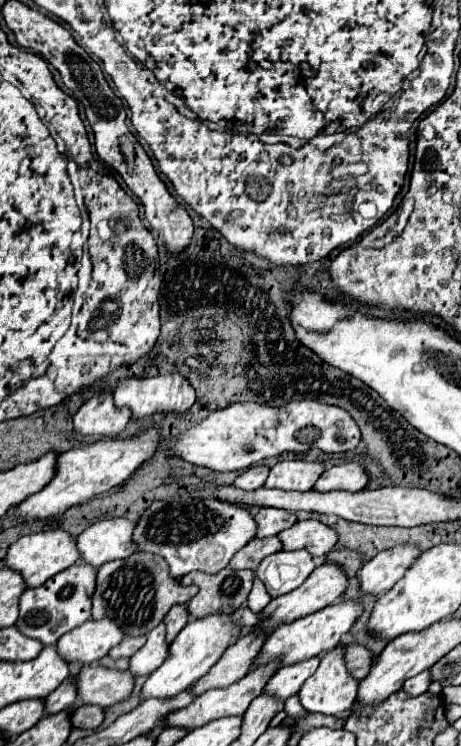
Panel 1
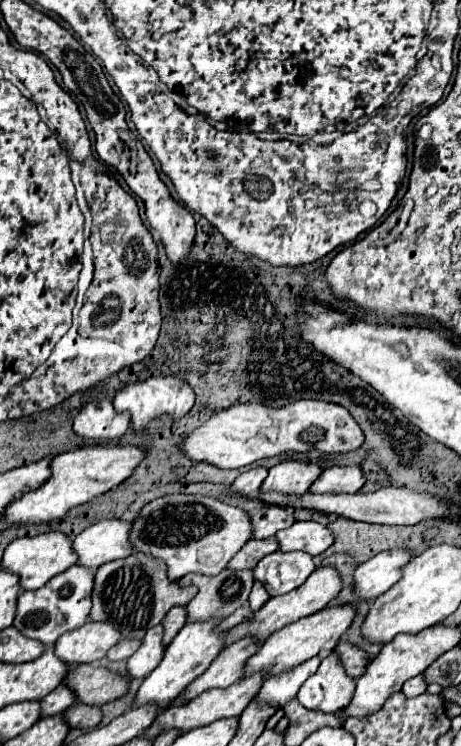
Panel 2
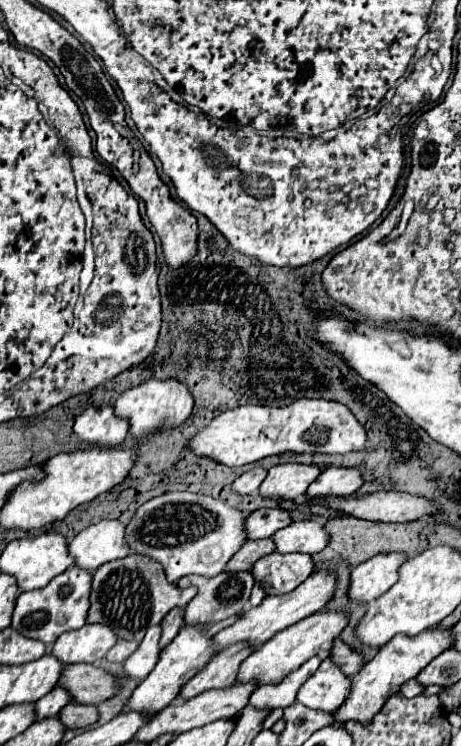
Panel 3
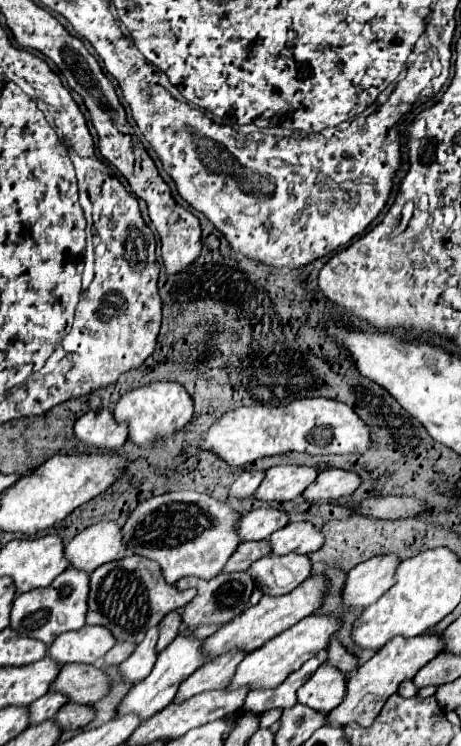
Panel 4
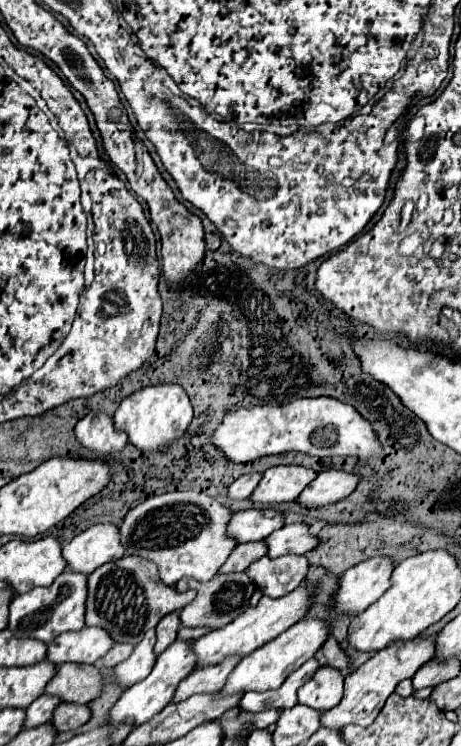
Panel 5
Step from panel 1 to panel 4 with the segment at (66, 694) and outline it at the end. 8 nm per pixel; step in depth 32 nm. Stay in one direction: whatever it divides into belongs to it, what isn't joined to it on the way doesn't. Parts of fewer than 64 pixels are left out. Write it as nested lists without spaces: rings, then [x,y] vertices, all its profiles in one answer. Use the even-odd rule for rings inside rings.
[[[48,692],[42,698],[38,698],[30,706],[30,724],[40,724],[48,718],[54,718],[56,712],[68,702],[68,698],[62,692]]]

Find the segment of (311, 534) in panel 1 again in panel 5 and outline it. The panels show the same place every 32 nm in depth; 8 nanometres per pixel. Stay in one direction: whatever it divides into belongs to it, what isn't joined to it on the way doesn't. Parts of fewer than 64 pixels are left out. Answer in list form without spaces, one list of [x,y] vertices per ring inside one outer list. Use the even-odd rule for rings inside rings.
[[[288,524],[266,538],[268,556],[278,558],[284,554],[306,554],[318,546],[320,538],[310,532],[308,524]]]

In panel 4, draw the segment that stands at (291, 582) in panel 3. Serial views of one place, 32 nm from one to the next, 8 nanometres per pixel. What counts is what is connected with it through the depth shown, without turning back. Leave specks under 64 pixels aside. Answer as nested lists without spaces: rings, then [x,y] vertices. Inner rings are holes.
[[[268,554],[250,566],[250,576],[268,596],[282,596],[302,584],[312,570],[306,554]]]

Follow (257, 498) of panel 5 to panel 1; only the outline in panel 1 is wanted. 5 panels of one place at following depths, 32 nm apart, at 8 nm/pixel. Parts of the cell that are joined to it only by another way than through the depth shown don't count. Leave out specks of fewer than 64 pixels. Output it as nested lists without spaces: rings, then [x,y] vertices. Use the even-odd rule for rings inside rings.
[[[284,460],[278,462],[266,480],[266,488],[280,488],[280,490],[298,490],[306,492],[314,488],[314,482],[322,476],[324,464],[322,462],[308,462],[308,460]]]

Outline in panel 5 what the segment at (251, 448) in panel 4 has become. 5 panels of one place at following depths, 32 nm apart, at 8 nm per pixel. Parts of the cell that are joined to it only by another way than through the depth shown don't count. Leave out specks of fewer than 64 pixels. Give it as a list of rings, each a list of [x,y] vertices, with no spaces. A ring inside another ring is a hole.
[[[298,398],[284,406],[254,406],[228,412],[218,424],[210,442],[234,464],[248,464],[270,454],[290,450],[310,456],[374,456],[382,446],[370,422],[366,422],[350,404],[336,398]]]

